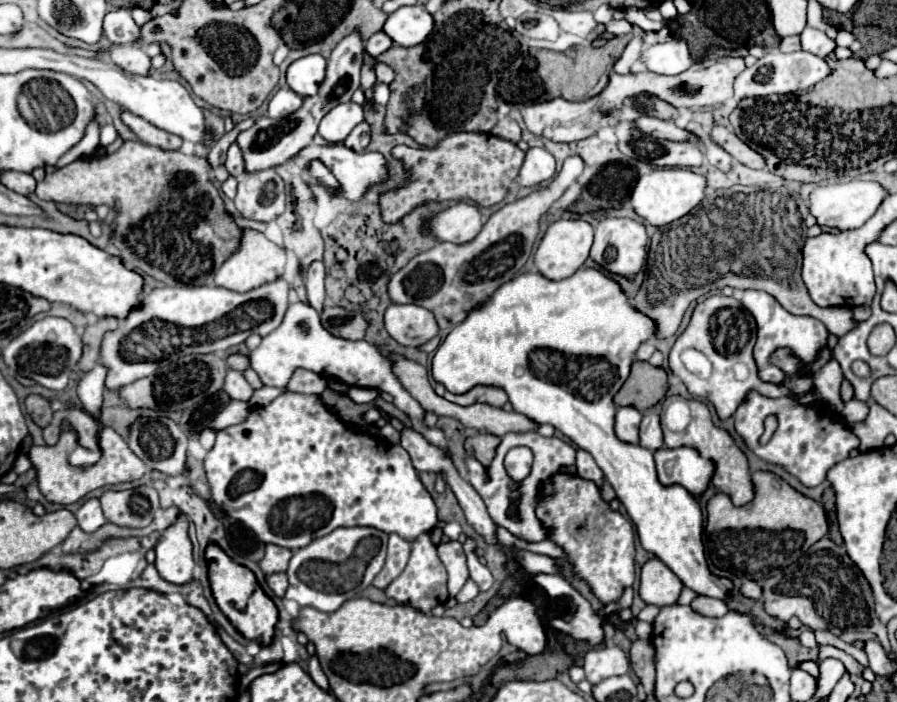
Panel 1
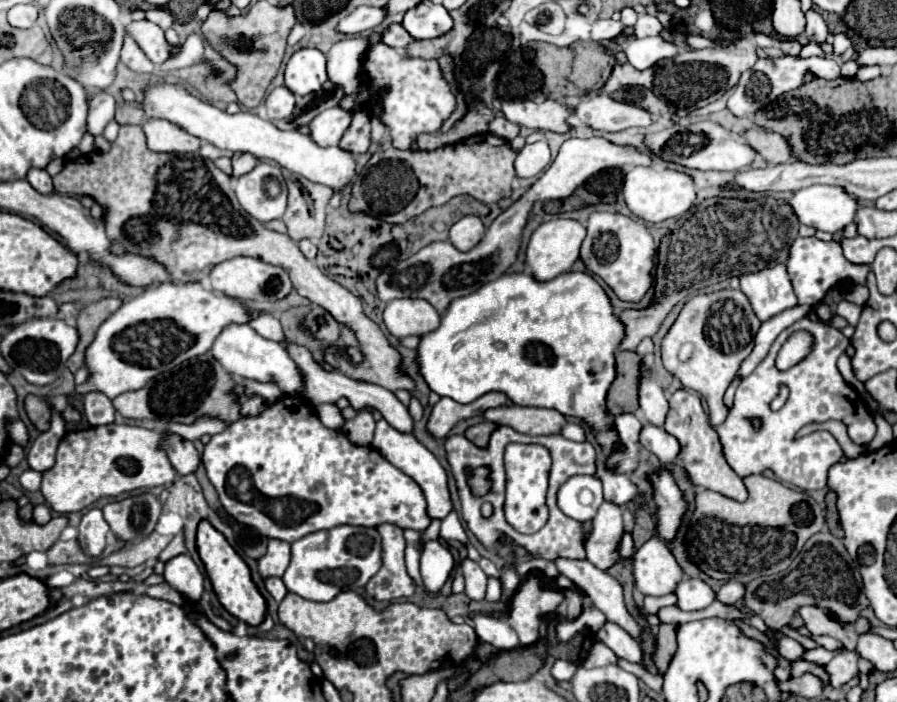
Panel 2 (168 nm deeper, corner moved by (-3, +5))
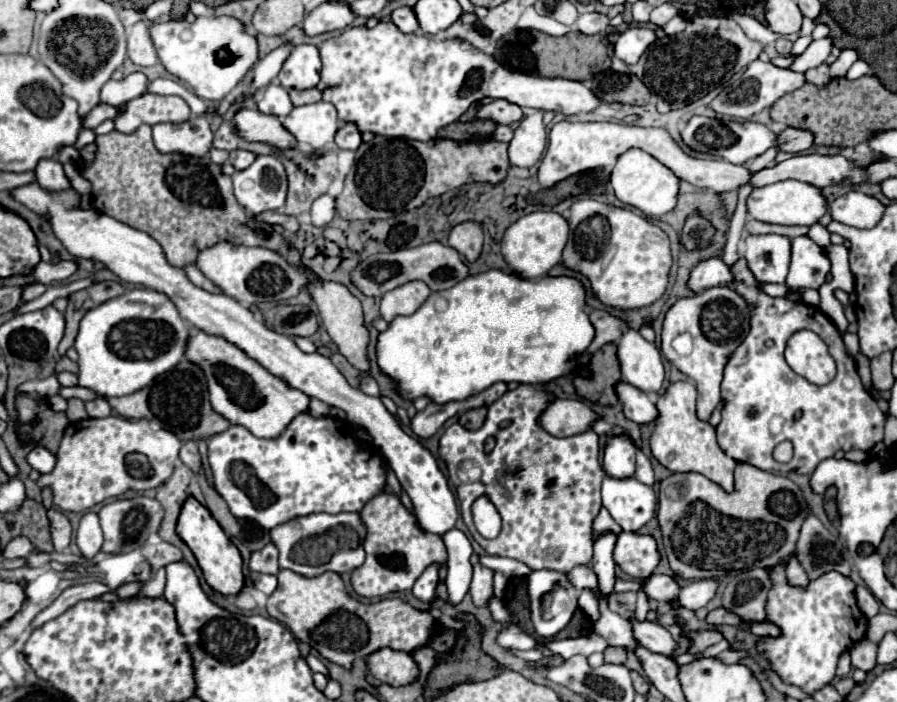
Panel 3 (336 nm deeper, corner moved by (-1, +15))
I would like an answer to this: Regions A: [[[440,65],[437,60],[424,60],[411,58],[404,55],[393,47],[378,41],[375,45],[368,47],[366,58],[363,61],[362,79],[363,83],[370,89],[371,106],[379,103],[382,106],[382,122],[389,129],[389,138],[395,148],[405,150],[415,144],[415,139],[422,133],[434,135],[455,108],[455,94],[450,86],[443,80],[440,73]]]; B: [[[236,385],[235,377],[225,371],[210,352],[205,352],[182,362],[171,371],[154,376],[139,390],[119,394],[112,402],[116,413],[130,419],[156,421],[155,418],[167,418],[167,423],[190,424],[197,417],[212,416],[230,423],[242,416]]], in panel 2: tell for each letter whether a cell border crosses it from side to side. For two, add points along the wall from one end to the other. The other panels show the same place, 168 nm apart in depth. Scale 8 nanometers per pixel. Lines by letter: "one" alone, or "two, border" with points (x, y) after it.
A: one
B: one

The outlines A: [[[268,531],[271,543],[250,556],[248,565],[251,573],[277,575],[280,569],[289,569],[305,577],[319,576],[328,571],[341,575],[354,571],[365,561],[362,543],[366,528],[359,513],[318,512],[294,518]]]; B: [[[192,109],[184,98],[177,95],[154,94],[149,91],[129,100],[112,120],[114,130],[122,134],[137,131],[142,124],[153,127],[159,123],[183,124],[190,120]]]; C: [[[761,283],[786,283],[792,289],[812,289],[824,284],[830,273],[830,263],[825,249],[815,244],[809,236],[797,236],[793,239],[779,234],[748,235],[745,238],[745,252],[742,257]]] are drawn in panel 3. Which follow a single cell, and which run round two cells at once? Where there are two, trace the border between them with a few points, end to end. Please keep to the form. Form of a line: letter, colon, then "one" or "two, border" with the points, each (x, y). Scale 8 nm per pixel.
A: two, border (271, 543), (278, 551), (277, 562), (280, 568)
B: one
C: two, border (792, 239), (789, 265), (785, 277), (786, 282)

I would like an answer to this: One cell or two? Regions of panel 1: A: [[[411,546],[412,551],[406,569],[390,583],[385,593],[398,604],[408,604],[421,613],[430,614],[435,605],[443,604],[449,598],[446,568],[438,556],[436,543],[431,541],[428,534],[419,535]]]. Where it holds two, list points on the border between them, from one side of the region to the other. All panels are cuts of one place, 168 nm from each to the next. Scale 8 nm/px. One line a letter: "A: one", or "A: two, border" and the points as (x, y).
A: one

